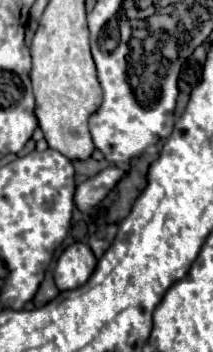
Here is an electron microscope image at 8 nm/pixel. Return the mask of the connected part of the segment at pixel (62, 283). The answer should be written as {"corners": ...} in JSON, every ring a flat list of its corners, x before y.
{"corners":[[75,242,63,250,55,266,55,284,59,290,79,288,89,280,97,266,97,258,83,242]]}

